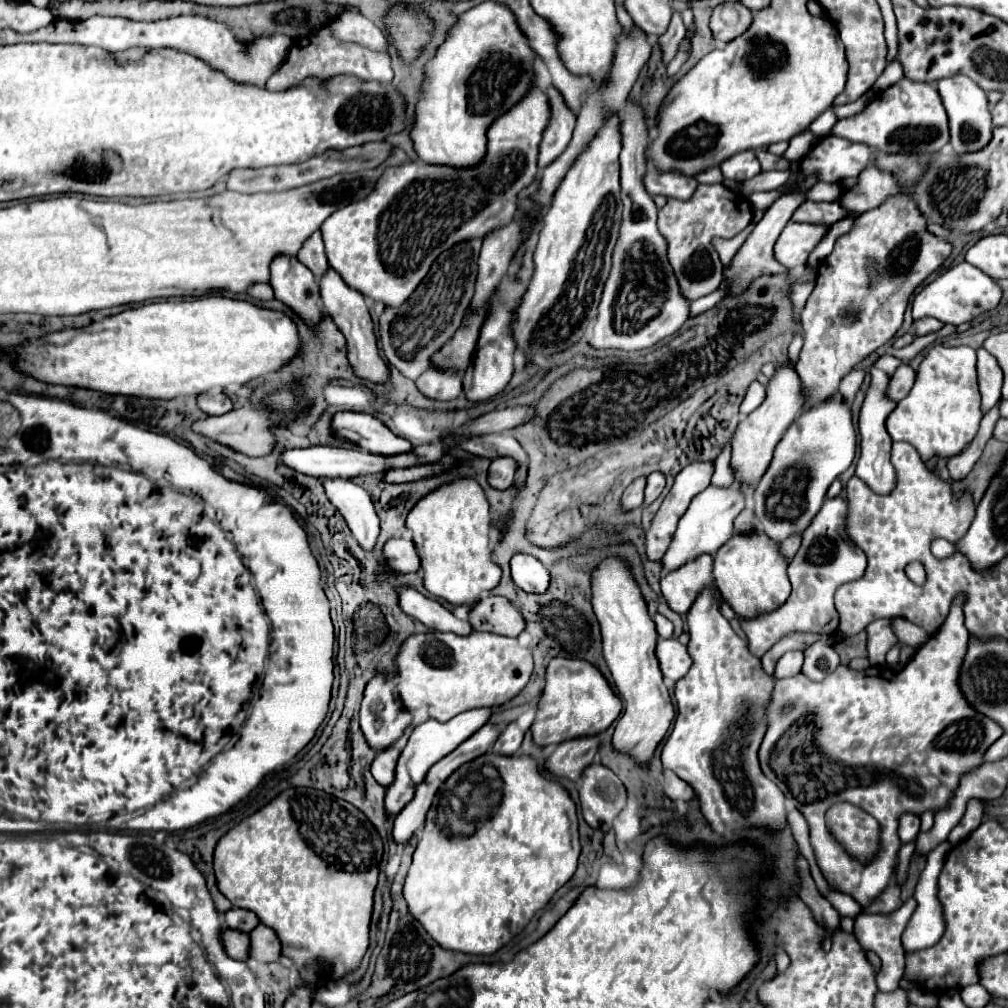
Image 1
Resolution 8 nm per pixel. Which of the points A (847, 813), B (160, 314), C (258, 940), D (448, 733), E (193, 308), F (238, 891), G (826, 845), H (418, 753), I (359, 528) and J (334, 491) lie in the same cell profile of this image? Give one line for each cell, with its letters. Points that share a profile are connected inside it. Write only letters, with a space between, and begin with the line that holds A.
A G
B E
C
D H
F
I J

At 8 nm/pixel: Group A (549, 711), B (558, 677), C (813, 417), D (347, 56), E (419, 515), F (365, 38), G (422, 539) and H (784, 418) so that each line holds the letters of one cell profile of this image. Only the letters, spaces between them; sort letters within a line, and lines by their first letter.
A B
C
D
E G
F
H

